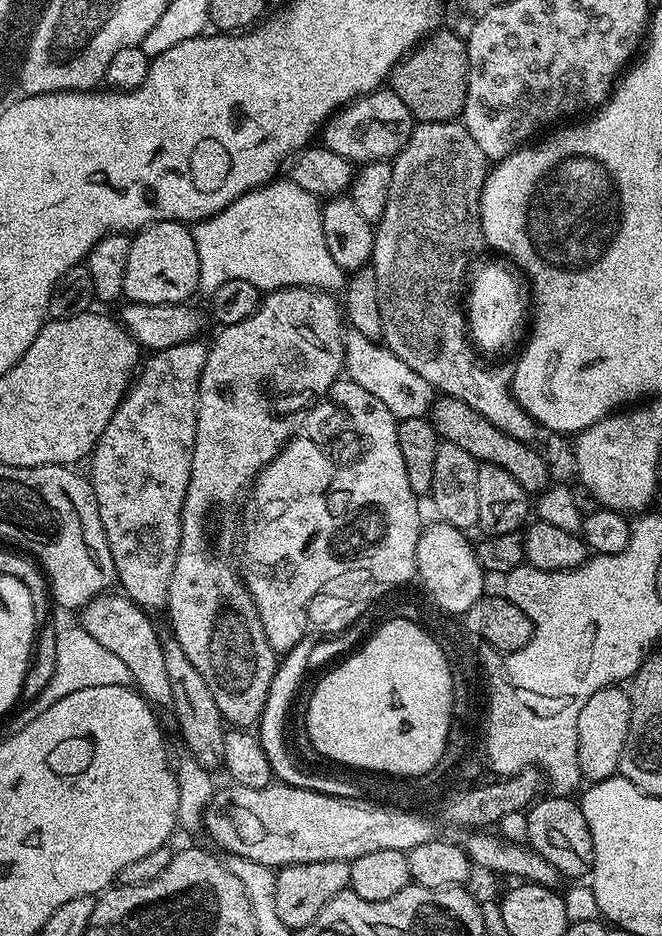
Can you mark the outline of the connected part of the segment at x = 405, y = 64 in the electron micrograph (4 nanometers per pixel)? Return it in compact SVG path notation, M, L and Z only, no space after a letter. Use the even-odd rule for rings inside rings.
M437 30L427 37L426 42L412 49L392 70L390 87L402 102L412 111L417 121L446 122L463 117L466 106L466 86L468 85L468 46L466 40L453 30Z

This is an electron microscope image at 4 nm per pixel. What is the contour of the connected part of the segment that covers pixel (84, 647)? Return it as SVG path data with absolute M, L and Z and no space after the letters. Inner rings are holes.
M73 626L73 628L62 629L56 636L56 645L53 646L52 652L52 673L49 674L44 689L24 709L21 707L11 717L13 729L24 728L30 722L34 722L34 718L38 718L38 714L50 710L50 706L54 706L54 702L62 702L62 698L66 698L66 694L74 694L78 690L90 690L94 686L126 688L132 684L132 675L129 668L126 667L126 662L122 662L116 655L110 654L110 650L106 650L106 646L102 646L97 639L86 634L86 630L82 627Z

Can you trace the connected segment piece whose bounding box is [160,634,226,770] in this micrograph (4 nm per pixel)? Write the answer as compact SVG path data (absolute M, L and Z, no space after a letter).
M168 634L161 639L160 645L166 658L166 674L172 683L172 707L176 712L176 722L180 726L180 736L184 739L183 747L206 769L216 770L221 767L224 758L224 733L226 721L218 710L218 702L214 702L214 694L210 694L210 686L206 686L206 678L198 674L194 662L186 658L182 646L178 646L176 637Z

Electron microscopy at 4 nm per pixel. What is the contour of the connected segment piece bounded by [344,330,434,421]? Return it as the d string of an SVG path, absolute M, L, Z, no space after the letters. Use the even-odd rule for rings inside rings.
M351 330L344 333L344 372L347 379L358 382L362 390L374 394L386 410L396 417L397 421L406 418L427 417L434 399L434 389L422 374L414 374L406 362L402 362L383 343L368 340L360 332Z

